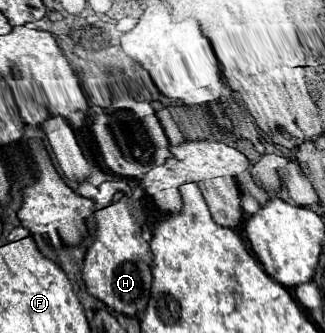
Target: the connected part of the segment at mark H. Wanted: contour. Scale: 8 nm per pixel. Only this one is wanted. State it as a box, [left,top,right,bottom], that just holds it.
[83,201,153,317]

